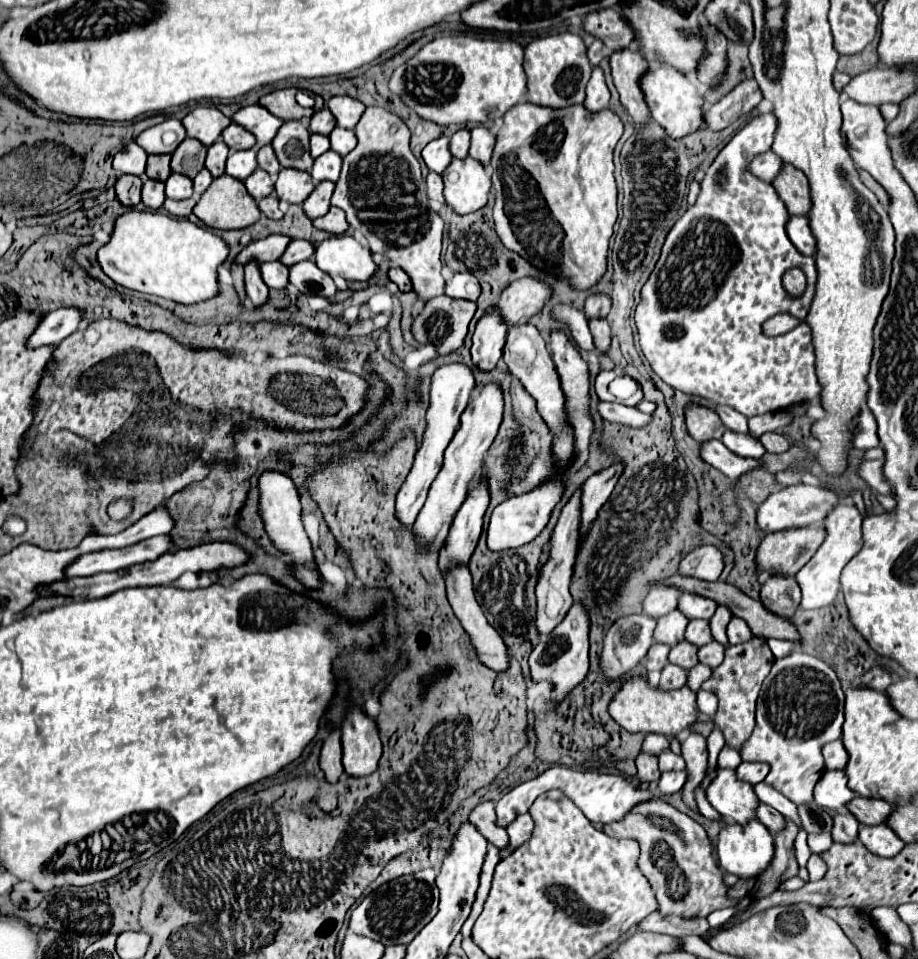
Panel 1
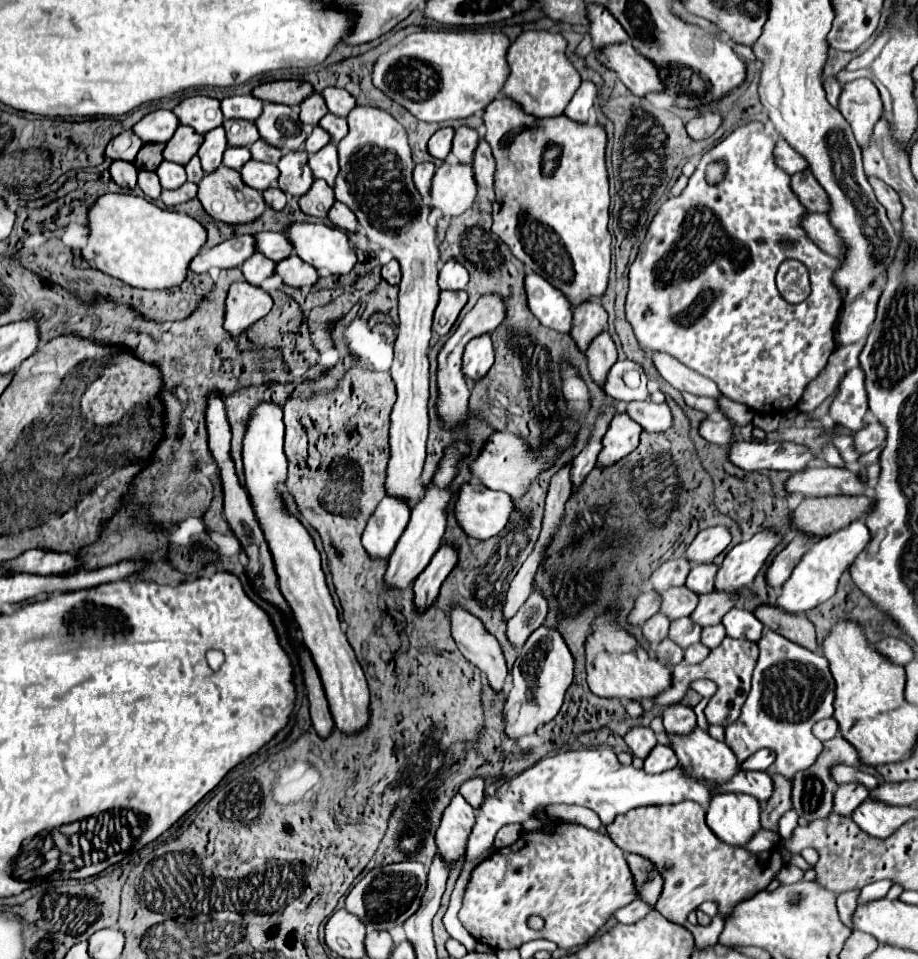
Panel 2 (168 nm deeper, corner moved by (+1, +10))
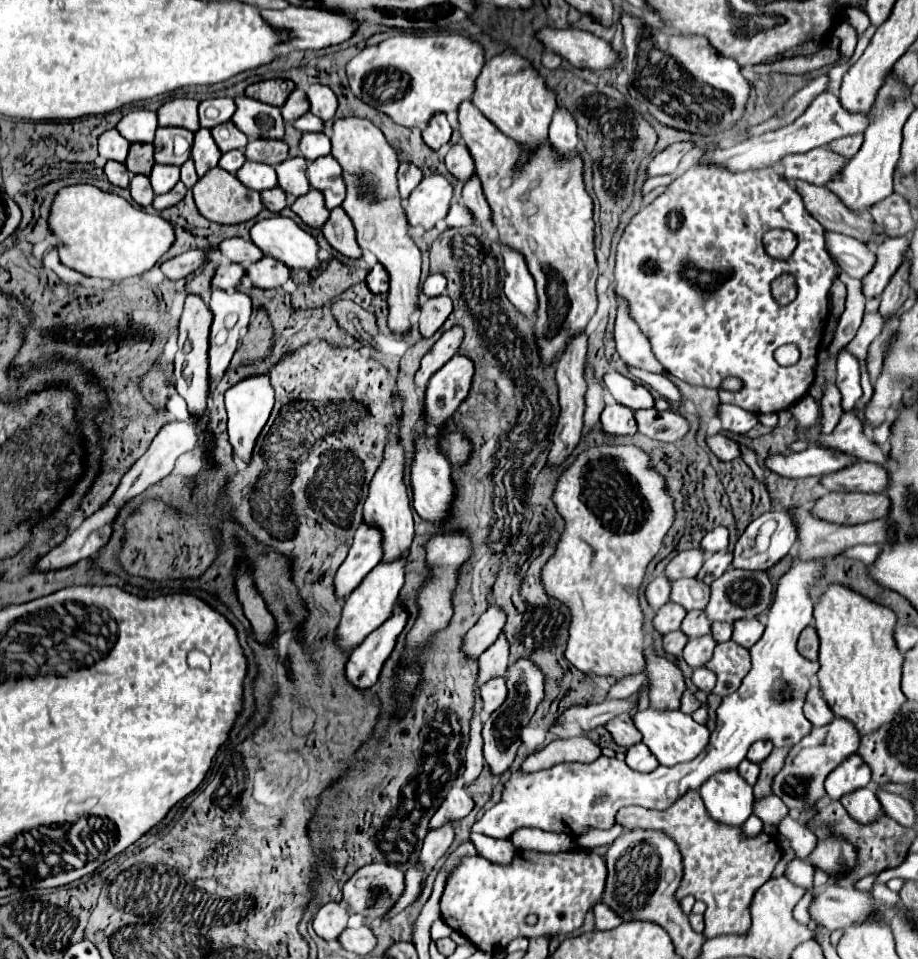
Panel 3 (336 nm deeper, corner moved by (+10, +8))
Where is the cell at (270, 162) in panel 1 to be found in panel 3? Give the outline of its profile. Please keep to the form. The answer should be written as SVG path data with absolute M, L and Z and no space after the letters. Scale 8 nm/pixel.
M253 140L245 148L245 156L251 162L277 166L287 158L287 144L281 140Z

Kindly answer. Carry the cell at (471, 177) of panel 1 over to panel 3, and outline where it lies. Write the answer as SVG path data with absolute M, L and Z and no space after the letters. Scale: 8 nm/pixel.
M441 174L425 176L407 200L407 220L411 226L421 224L425 230L433 228L449 212L453 198L451 182Z

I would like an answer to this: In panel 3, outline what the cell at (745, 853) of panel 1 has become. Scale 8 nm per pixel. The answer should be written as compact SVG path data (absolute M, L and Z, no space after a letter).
M727 770L701 786L701 798L715 822L729 826L743 826L753 814L753 788L737 774Z

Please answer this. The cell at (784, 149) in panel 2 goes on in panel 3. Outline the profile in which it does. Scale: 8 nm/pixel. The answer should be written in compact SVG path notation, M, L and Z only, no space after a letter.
M813 148L809 154L787 154L781 160L783 176L787 180L805 180L815 186L823 186L833 174L845 168L847 160L829 148Z

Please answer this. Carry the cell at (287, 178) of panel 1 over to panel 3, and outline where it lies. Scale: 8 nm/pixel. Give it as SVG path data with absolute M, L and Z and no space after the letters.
M297 156L297 158L287 158L285 162L281 162L275 172L279 178L279 188L287 194L293 196L303 196L309 192L309 180L305 176L307 170L307 160Z

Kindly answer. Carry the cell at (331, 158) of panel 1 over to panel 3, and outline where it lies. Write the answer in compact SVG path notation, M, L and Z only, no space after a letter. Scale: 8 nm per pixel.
M331 154L309 162L307 178L311 182L311 188L317 188L323 192L325 204L329 210L333 210L335 206L339 206L343 202L345 184L341 178L341 166Z

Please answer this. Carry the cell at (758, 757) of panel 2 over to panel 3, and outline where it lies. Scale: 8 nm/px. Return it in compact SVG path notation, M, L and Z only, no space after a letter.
M755 742L755 744L749 748L747 760L753 762L753 764L761 764L771 750L773 750L773 744L771 744L771 742Z

